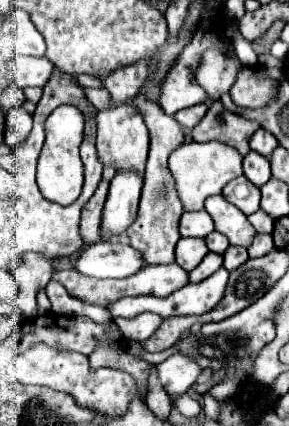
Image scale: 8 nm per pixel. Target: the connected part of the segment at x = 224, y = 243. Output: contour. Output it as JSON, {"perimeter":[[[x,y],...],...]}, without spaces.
{"perimeter":[[[212,231],[212,233],[206,237],[206,245],[208,245],[208,249],[210,249],[210,251],[220,253],[220,255],[230,247],[228,239],[226,239],[222,233],[218,233],[218,231]]]}

